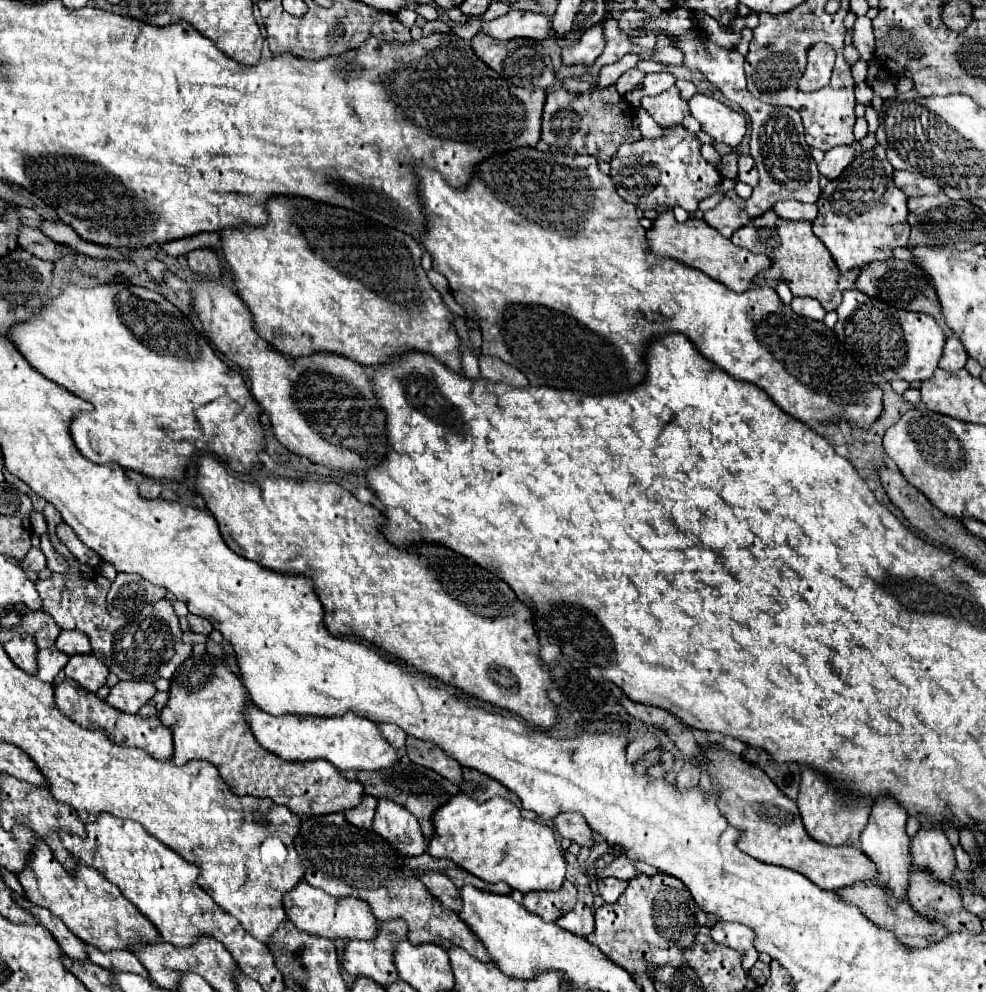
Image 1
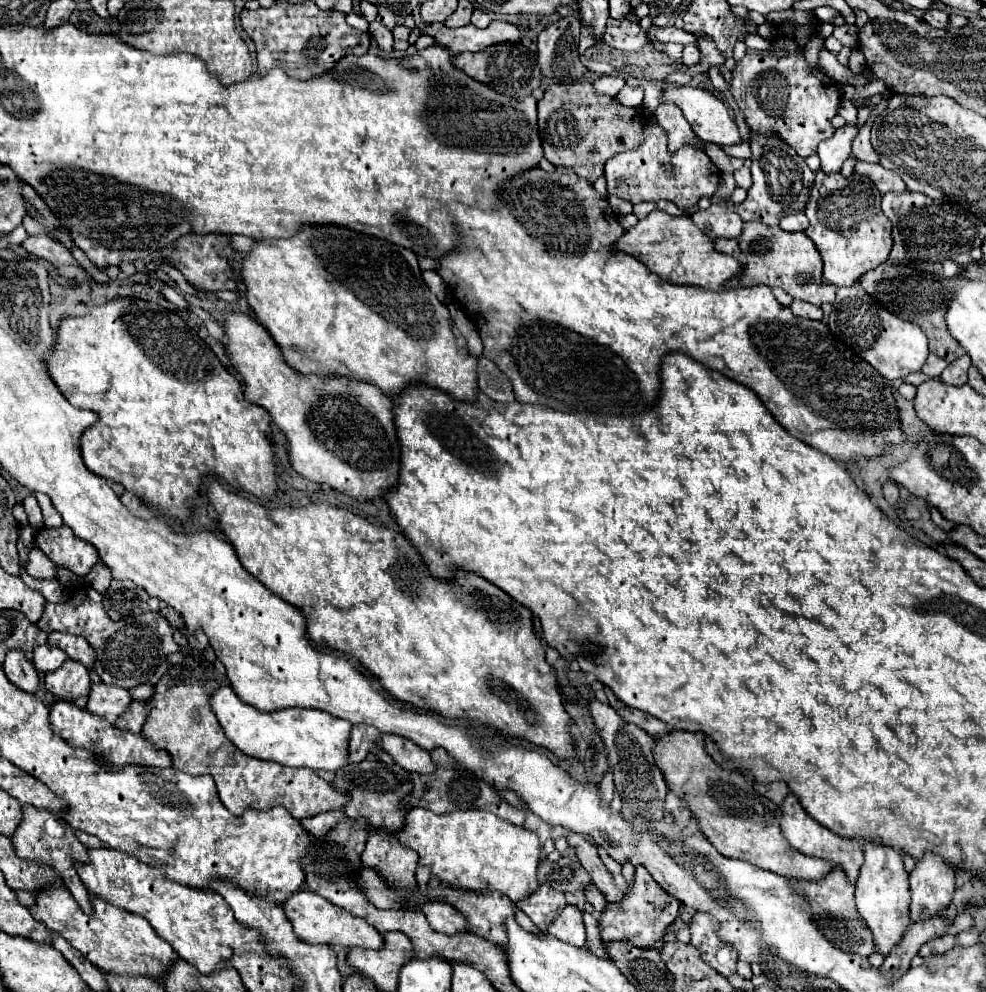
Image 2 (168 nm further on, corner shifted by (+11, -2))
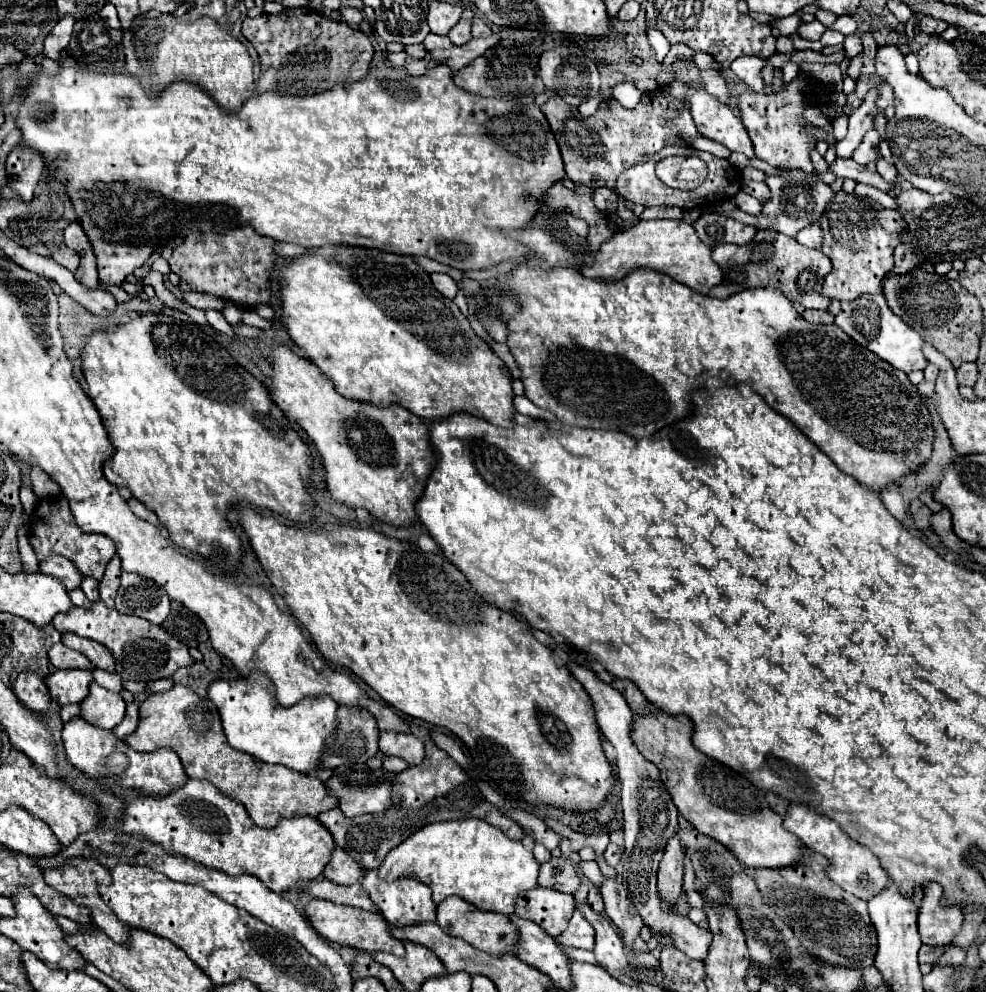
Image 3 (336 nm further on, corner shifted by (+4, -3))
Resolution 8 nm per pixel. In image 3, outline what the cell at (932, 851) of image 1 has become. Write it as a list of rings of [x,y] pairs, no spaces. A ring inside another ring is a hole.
[[[930,883],[924,889],[922,907],[918,915],[918,929],[924,945],[950,945],[952,937],[962,925],[960,905],[942,905],[944,889],[938,883]]]

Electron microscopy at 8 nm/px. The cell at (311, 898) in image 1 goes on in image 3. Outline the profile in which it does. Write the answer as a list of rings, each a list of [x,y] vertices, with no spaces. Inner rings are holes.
[[[310,899],[310,903],[304,907],[304,915],[310,921],[310,925],[326,939],[332,943],[340,943],[344,947],[354,947],[360,951],[388,951],[396,957],[404,957],[404,943],[394,939],[388,933],[388,923],[380,913],[370,913],[362,909],[350,909],[344,905],[334,905],[332,901],[322,901],[322,899]]]

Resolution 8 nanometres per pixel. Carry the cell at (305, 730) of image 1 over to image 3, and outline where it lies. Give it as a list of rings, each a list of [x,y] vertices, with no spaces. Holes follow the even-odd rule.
[[[250,673],[246,679],[214,681],[208,687],[208,697],[218,707],[226,739],[234,749],[246,751],[264,763],[282,763],[300,773],[322,765],[326,739],[338,729],[338,705],[330,697],[304,699],[286,709],[276,701],[274,687],[262,673]]]

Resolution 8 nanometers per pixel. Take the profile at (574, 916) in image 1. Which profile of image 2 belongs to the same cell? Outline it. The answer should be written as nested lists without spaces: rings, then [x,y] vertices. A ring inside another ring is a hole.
[[[565,906],[559,918],[549,924],[547,932],[561,942],[567,942],[571,946],[583,948],[585,944],[585,924],[583,924],[583,914],[579,912],[577,906]]]

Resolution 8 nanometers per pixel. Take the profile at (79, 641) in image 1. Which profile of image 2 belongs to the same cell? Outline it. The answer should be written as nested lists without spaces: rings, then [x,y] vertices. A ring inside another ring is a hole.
[[[51,632],[49,634],[49,644],[57,646],[57,648],[63,648],[69,654],[69,658],[85,664],[87,668],[93,668],[93,664],[95,664],[95,650],[81,636],[63,634],[63,632]]]

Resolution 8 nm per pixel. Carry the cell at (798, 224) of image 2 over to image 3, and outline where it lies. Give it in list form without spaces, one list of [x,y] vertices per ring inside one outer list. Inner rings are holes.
[[[814,223],[814,225],[808,225],[806,229],[798,231],[796,241],[802,243],[802,245],[808,245],[808,247],[816,247],[816,249],[820,249],[820,245],[822,245],[822,229],[820,229],[820,225]]]

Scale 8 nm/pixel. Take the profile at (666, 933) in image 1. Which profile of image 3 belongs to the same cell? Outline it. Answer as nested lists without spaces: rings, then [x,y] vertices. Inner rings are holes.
[[[672,837],[664,849],[664,857],[658,867],[658,895],[672,909],[682,897],[682,871],[684,853],[678,837]]]

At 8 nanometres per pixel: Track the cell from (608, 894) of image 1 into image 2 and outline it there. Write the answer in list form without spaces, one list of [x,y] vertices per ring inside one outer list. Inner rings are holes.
[[[587,884],[587,888],[583,890],[585,892],[585,900],[597,910],[597,912],[603,912],[605,908],[607,908],[607,902],[605,902],[605,898],[601,896],[601,892],[593,886],[593,884]]]

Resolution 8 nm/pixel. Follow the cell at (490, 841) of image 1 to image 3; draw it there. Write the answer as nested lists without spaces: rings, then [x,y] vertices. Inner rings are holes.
[[[472,817],[424,825],[386,855],[378,873],[386,881],[402,875],[418,877],[432,889],[432,899],[436,903],[450,895],[458,895],[482,911],[510,915],[514,913],[516,897],[536,887],[538,869],[540,863],[522,841],[510,839],[494,825]]]

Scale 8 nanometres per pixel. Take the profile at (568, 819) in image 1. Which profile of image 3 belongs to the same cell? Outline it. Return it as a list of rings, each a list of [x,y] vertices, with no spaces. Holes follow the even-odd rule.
[[[604,877],[604,881],[600,883],[598,889],[600,889],[602,897],[604,897],[608,919],[620,929],[624,947],[630,951],[632,941],[640,935],[640,929],[644,927],[644,921],[642,921],[638,909],[628,899],[628,893],[626,893],[624,885],[618,879]]]

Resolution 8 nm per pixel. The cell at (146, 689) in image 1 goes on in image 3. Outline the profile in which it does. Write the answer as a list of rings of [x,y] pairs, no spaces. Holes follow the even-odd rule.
[[[92,681],[90,695],[80,703],[80,707],[82,707],[80,715],[88,723],[92,723],[100,729],[114,729],[124,717],[126,703],[122,699],[122,693],[108,691]]]

